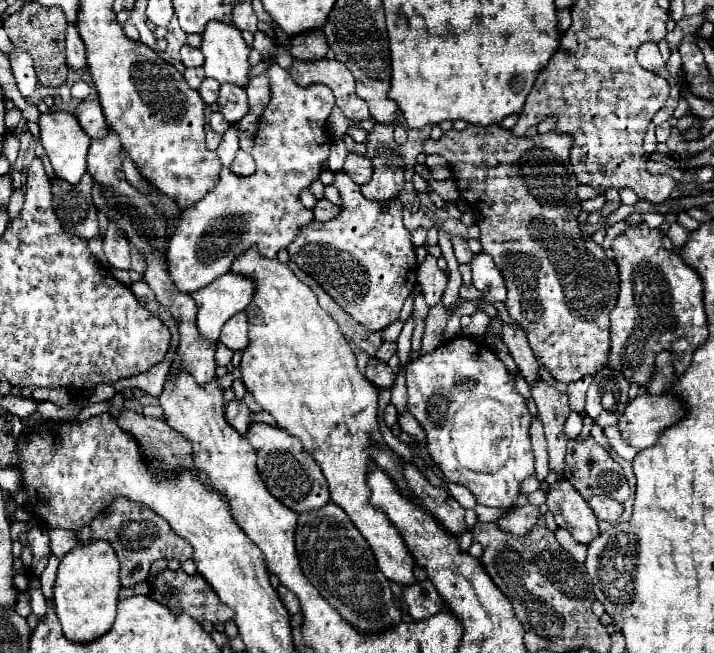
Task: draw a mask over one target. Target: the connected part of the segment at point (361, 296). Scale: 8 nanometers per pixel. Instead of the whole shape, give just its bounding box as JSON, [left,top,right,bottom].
[287,172,417,332]

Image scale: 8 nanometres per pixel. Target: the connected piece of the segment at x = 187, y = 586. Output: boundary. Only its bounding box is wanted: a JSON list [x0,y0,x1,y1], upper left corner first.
[149,570,233,624]

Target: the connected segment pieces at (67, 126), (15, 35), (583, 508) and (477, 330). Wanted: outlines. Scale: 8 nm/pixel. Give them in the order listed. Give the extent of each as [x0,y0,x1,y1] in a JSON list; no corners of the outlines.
[[39,112,91,184],[5,2,67,88],[547,478,599,544],[461,310,489,338]]

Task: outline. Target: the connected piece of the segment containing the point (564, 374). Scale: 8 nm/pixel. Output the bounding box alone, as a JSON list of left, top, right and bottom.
[425,126,619,382]

